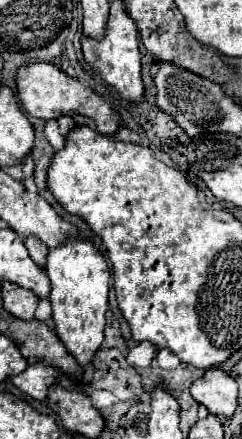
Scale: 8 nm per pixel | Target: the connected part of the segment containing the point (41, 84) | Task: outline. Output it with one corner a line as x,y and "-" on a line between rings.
32,62
32,64
24,64
18,68
16,72
16,86
18,86
18,96
20,102
24,106
24,110
30,116
42,118
42,120
50,120
50,118
58,118
62,114
82,114
94,120
96,128
100,134
110,136
120,128
120,118
118,114
112,110
110,102
102,96
98,96
94,90
82,86
76,78
68,76
66,72
62,72
60,68
56,68
54,64
44,64
44,62

